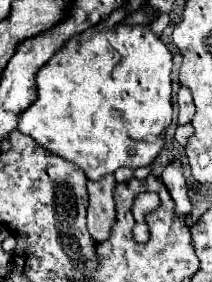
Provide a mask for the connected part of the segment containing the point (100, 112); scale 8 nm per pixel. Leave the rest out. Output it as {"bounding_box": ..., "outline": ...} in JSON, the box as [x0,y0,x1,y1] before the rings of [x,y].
{"bounding_box":[18,26,172,180],"outline":[[[116,26],[110,30],[88,30],[48,60],[36,74],[36,100],[18,116],[18,130],[32,136],[50,154],[76,164],[88,180],[100,180],[118,168],[150,166],[164,146],[164,130],[172,122],[172,54],[150,26]]]}

